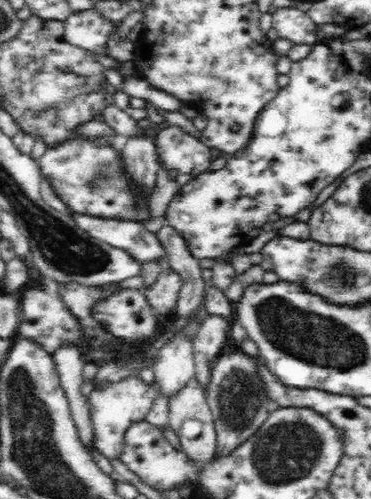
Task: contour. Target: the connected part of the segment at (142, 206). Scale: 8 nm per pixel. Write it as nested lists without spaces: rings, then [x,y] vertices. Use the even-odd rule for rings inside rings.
[[[107,136],[97,140],[66,138],[57,145],[49,146],[38,158],[41,176],[48,178],[61,198],[73,213],[85,213],[93,217],[140,221],[151,218],[151,196],[155,187],[137,186],[128,175],[122,154],[111,146]]]

